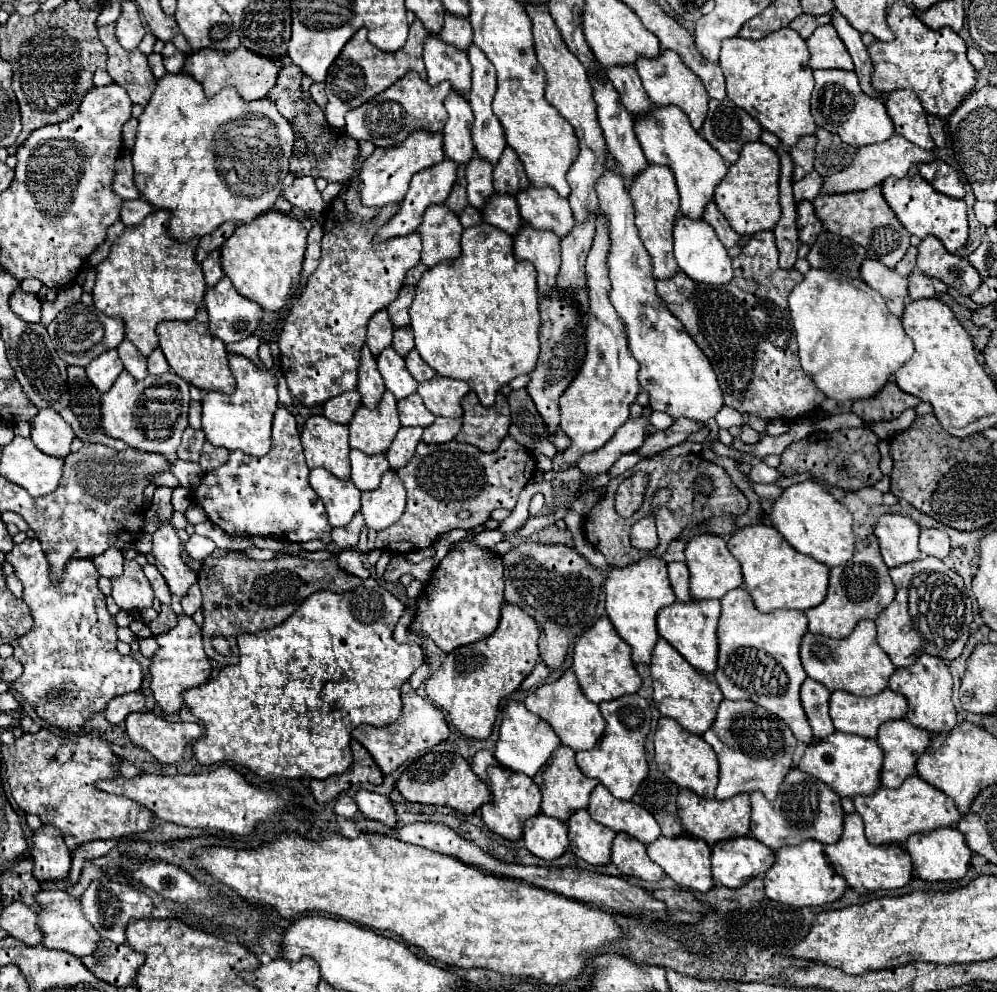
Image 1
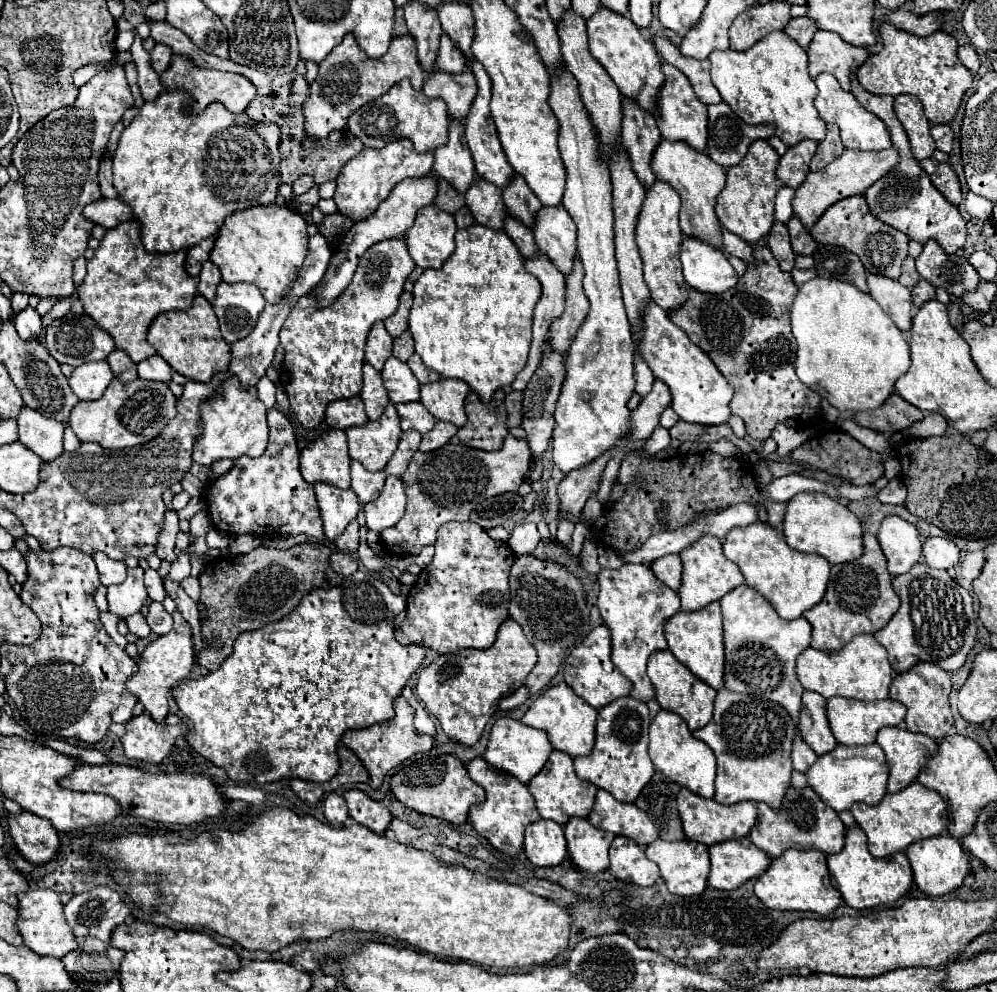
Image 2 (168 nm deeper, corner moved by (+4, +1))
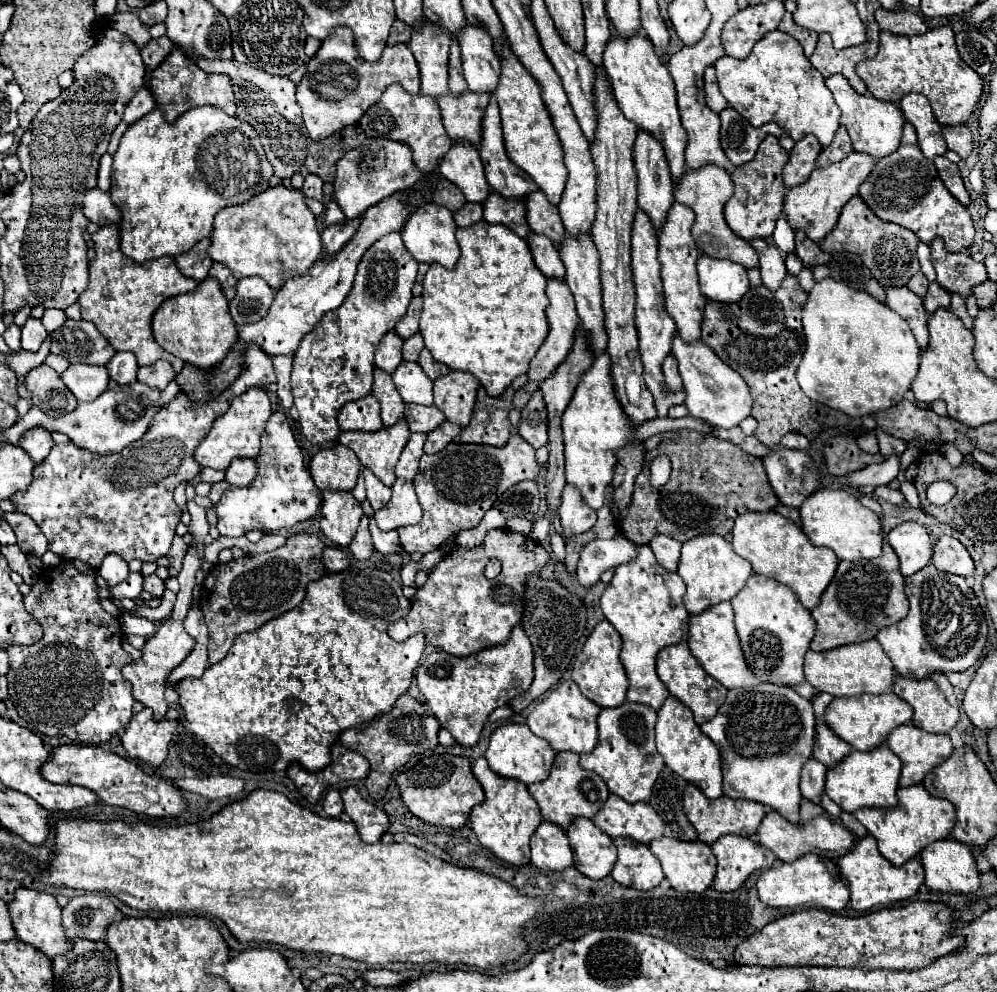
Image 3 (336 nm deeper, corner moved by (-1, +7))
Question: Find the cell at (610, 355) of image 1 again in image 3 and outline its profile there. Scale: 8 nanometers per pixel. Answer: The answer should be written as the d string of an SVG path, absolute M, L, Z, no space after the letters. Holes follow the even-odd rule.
M607 352L597 354L591 368L581 374L581 380L575 388L575 394L563 414L563 440L565 440L565 478L569 484L577 486L585 498L585 502L599 510L603 506L603 492L605 486L611 482L617 466L615 452L627 444L643 442L653 434L667 432L667 430L699 430L711 434L711 426L695 420L693 416L685 416L681 420L673 418L653 418L641 424L633 424L633 420L625 414L621 402L615 396L615 386L611 378L611 356Z

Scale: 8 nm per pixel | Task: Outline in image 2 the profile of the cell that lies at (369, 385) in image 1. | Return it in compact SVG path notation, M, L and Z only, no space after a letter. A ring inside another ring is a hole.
M364 364L364 388L360 392L360 398L364 400L366 414L370 420L378 420L390 402L386 388L382 386L380 372L376 372L370 364Z

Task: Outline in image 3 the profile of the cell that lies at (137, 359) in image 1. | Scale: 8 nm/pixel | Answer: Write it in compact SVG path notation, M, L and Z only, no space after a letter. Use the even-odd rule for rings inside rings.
M117 352L109 362L107 362L107 370L109 370L109 376L121 384L121 386L127 386L131 382L137 380L137 370L139 370L139 364L137 364L137 358L133 352Z

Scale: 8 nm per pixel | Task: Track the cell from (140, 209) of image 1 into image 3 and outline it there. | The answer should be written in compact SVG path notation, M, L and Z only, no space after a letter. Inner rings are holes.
M93 188L91 192L87 192L87 196L83 200L83 212L91 222L95 222L99 226L121 222L121 212L111 202L109 192L103 192L99 188Z

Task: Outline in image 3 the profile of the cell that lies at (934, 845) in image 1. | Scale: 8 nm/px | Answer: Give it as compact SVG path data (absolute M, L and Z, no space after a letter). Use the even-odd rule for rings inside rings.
M937 840L931 842L923 848L923 852L919 854L921 864L925 868L925 884L935 890L935 892L973 892L979 888L979 870L975 866L975 858L971 854L971 850L961 844L959 840Z

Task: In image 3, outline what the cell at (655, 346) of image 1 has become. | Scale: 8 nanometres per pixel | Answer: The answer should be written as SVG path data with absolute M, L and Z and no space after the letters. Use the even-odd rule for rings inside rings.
M679 334L673 336L671 340L671 356L679 364L679 374L683 378L685 386L685 406L691 416L719 428L731 428L737 426L743 418L751 414L751 394L745 384L745 380L727 364L719 360L719 356L703 344L703 340L693 340L693 342L683 342Z

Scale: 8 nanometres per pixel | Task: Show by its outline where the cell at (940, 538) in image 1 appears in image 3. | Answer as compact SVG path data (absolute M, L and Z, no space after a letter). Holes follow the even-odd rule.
M941 536L935 542L931 564L943 572L951 572L959 576L973 576L975 572L975 566L967 548L953 536Z

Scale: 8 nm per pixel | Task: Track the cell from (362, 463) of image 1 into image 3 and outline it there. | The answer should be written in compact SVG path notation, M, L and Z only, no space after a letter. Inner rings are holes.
M369 468L363 470L363 478L365 478L365 488L367 488L367 500L371 502L371 506L377 510L383 504L387 504L387 500L391 498L391 488L385 486Z

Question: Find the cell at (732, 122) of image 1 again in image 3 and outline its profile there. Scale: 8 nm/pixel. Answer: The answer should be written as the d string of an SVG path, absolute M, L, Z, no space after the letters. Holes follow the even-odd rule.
M731 106L725 108L725 110L721 110L719 118L721 118L721 146L723 146L723 152L727 154L727 158L735 166L741 166L741 164L753 160L753 156L755 156L761 140L767 134L773 134L777 138L783 134L783 130L775 122L763 124L759 128L751 126Z

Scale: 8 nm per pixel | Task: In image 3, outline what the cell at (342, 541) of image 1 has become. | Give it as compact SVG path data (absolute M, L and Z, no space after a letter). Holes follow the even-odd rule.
M367 516L361 518L357 534L349 544L349 552L359 560L367 560L373 554L373 542L371 542L371 534L369 534L369 518Z

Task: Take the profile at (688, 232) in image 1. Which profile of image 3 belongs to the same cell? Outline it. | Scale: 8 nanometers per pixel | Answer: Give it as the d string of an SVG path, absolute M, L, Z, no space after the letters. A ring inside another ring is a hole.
M701 254L697 260L697 274L701 292L705 298L715 302L741 300L749 288L747 270L731 260L719 260Z

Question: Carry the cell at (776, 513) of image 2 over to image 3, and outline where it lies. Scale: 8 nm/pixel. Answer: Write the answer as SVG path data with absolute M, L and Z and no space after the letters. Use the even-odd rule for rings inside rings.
M777 448L763 458L763 466L783 506L799 508L803 500L821 486L819 472L805 452Z

